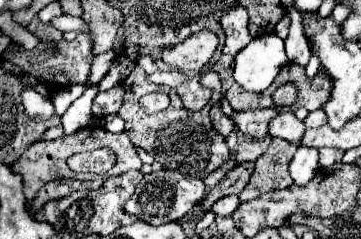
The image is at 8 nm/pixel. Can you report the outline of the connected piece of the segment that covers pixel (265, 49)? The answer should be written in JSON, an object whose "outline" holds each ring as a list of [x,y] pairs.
{"outline":[[[270,33],[256,37],[236,55],[234,79],[246,89],[260,93],[270,87],[278,71],[288,63],[284,53],[284,41]]]}

